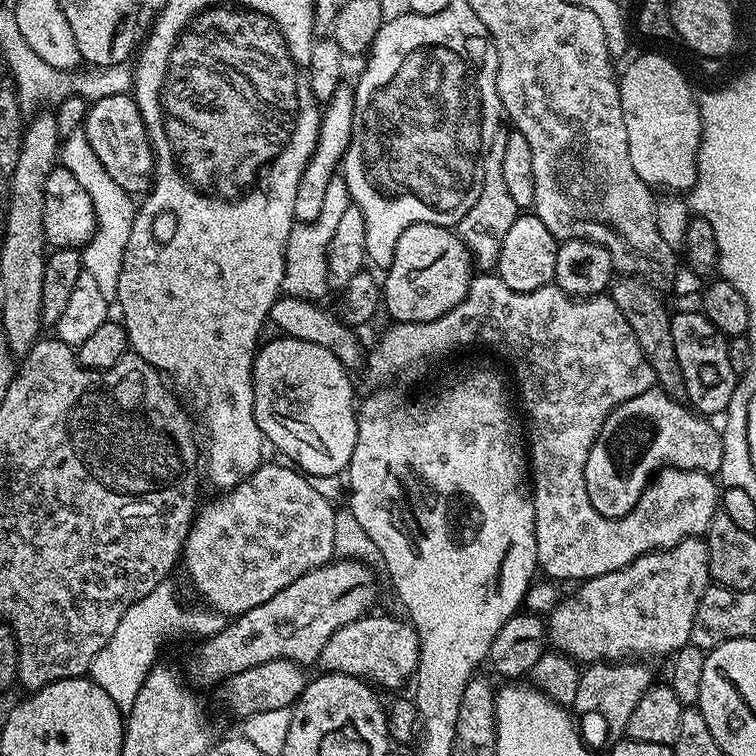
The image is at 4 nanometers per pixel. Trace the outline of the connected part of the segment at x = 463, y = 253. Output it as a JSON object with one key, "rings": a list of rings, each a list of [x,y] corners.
{"rings":[[[415,223],[414,226],[407,227],[398,238],[391,266],[386,270],[386,278],[383,277],[382,304],[385,313],[388,312],[395,323],[402,324],[442,318],[442,314],[454,310],[454,306],[458,306],[458,302],[462,302],[462,298],[466,298],[473,275],[472,258],[452,228],[434,226],[432,223]]]}

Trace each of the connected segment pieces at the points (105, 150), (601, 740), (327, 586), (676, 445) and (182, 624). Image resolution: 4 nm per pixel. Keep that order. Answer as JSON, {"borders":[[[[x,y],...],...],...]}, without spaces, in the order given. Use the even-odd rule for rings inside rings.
{"borders":[[[[113,94],[89,103],[82,130],[86,134],[86,142],[90,142],[90,150],[98,154],[98,162],[102,162],[102,166],[106,166],[106,174],[110,174],[114,182],[118,182],[121,193],[147,193],[154,179],[152,146],[148,142],[148,131],[144,128],[140,111],[131,95]]],[[[597,662],[587,665],[581,671],[578,682],[578,695],[574,698],[572,708],[578,716],[580,737],[593,750],[607,749],[619,740],[625,739],[630,714],[638,706],[638,698],[652,687],[654,677],[644,662]]],[[[343,558],[333,559],[321,568],[302,574],[286,590],[278,590],[270,602],[262,602],[262,606],[254,606],[254,610],[246,610],[238,617],[229,619],[228,625],[221,632],[216,632],[196,652],[192,660],[192,676],[196,679],[195,687],[208,688],[211,684],[219,685],[242,670],[250,670],[250,666],[258,666],[262,662],[275,660],[292,660],[301,666],[315,665],[319,661],[326,642],[350,622],[369,615],[372,608],[372,580],[368,577],[369,569],[359,563]]],[[[653,386],[630,400],[617,404],[607,416],[594,439],[587,445],[584,458],[584,489],[590,506],[611,520],[630,514],[638,498],[652,483],[652,477],[665,468],[681,468],[691,472],[705,472],[715,477],[722,466],[721,429],[711,419],[697,414],[687,403],[672,400]]],[[[165,582],[154,586],[146,598],[138,598],[134,606],[122,614],[122,622],[110,634],[110,642],[98,650],[90,669],[90,679],[114,701],[114,706],[122,714],[126,714],[134,706],[134,698],[138,698],[138,690],[142,690],[142,682],[146,682],[148,672],[155,668],[161,659],[160,651],[167,640],[182,636],[186,632],[200,632],[204,628],[204,616],[200,612],[190,612],[180,608],[176,592],[171,583]],[[160,656],[160,657],[159,657]]]]}

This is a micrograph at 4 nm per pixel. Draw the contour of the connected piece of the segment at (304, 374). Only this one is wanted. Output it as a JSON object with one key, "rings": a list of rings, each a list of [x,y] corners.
{"rings":[[[279,335],[278,340],[261,343],[252,362],[252,389],[254,390],[254,418],[265,441],[281,452],[301,473],[313,476],[340,476],[354,454],[356,441],[357,397],[352,397],[349,369],[335,354],[313,342]]]}

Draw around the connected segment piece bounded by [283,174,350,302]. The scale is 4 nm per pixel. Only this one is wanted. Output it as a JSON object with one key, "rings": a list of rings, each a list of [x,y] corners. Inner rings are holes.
{"rings":[[[337,174],[330,178],[330,184],[326,186],[326,198],[322,201],[322,214],[314,218],[309,224],[297,223],[293,227],[290,238],[288,239],[288,250],[284,262],[284,287],[283,291],[290,296],[296,296],[298,299],[309,301],[319,301],[319,296],[324,296],[330,292],[328,282],[328,243],[330,238],[334,238],[334,226],[338,226],[338,218],[350,207],[350,197],[348,187],[344,181],[343,175]]]}

